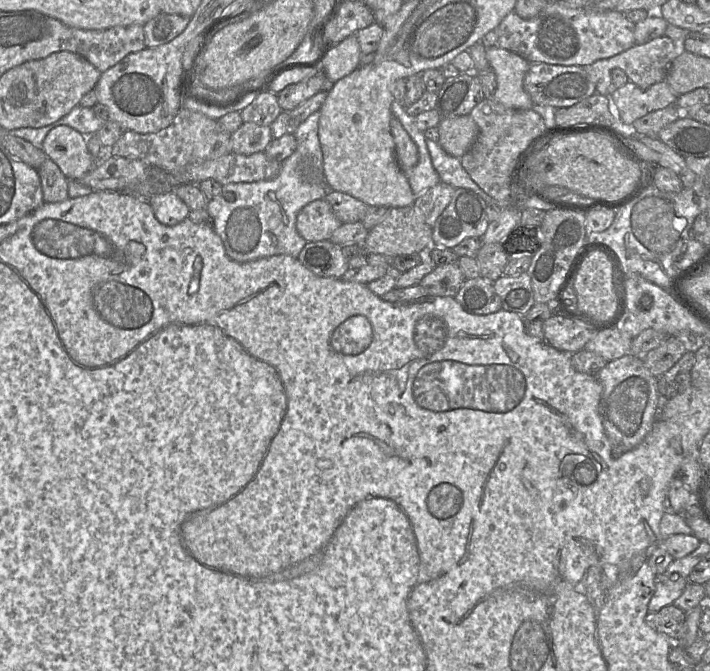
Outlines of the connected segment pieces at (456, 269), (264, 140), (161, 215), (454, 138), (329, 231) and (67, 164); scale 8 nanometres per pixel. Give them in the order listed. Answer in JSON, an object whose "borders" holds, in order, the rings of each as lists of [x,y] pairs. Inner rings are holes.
{"borders":[[[[457,263],[436,266],[419,282],[426,290],[424,297],[455,297],[466,278]]],[[[253,122],[243,124],[230,135],[232,152],[242,155],[251,155],[264,152],[273,140],[271,127]]],[[[172,189],[161,190],[148,199],[156,219],[173,226],[188,217],[190,209]]],[[[469,115],[441,119],[439,144],[451,156],[461,158],[475,143],[479,128]]],[[[324,198],[303,207],[296,218],[296,229],[307,242],[329,240],[340,226],[341,222]]],[[[67,125],[49,131],[42,150],[70,181],[81,179],[96,163],[88,151],[87,137]]]]}

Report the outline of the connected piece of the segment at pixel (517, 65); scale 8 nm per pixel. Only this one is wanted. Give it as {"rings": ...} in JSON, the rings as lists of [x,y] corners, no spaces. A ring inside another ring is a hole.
{"rings":[[[497,46],[486,48],[486,57],[497,81],[493,98],[488,99],[508,108],[532,109],[534,103],[523,87],[524,77],[531,63],[520,55]]]}

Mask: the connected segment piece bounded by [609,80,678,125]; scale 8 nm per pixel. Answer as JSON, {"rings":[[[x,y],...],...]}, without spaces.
{"rings":[[[665,80],[648,88],[641,88],[628,81],[609,97],[612,105],[618,109],[622,122],[632,125],[635,120],[648,113],[676,104],[678,95]]]}

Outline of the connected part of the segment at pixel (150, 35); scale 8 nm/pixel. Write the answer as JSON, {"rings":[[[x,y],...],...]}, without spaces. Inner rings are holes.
{"rings":[[[161,12],[143,27],[146,47],[156,47],[170,42],[186,29],[190,18]]]}

